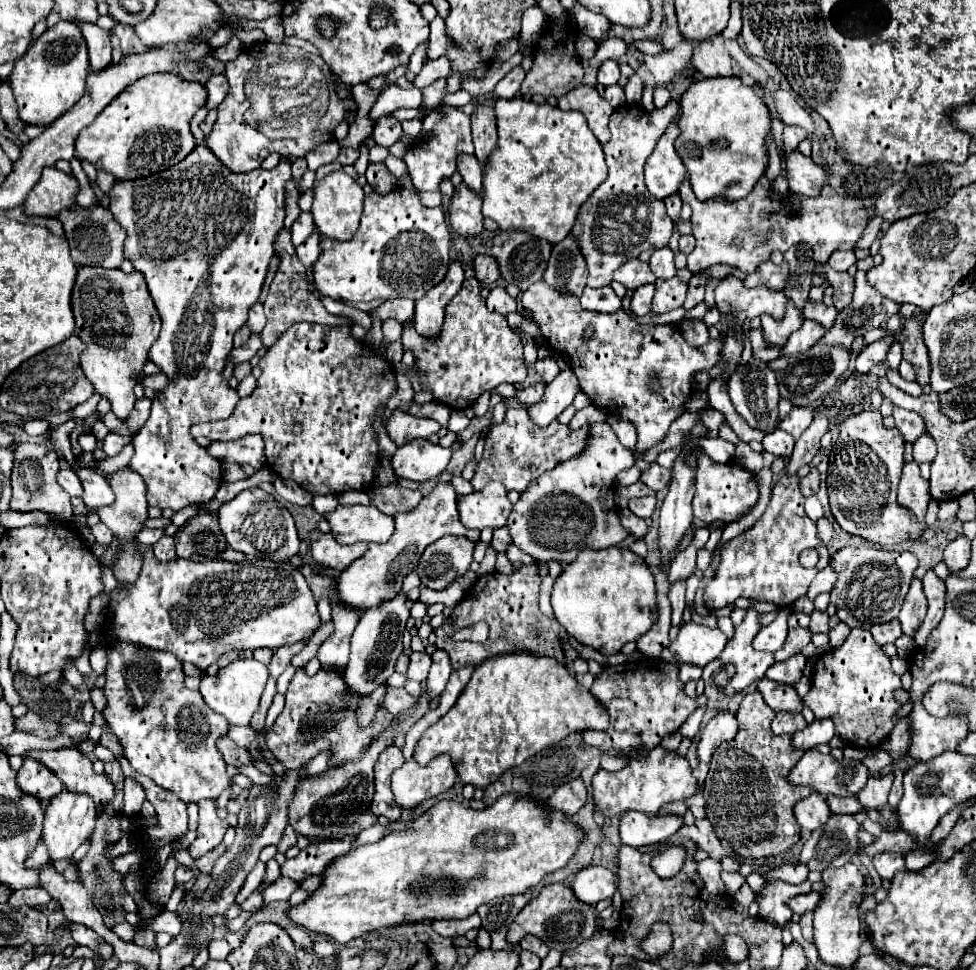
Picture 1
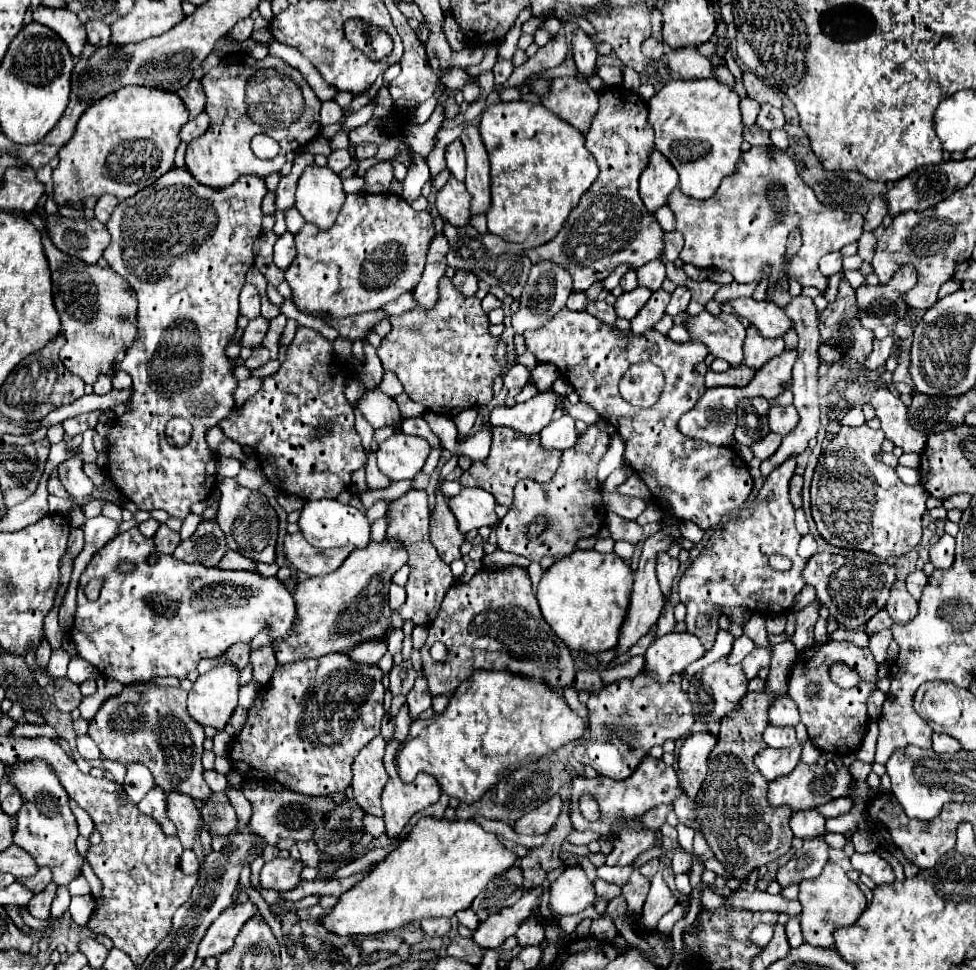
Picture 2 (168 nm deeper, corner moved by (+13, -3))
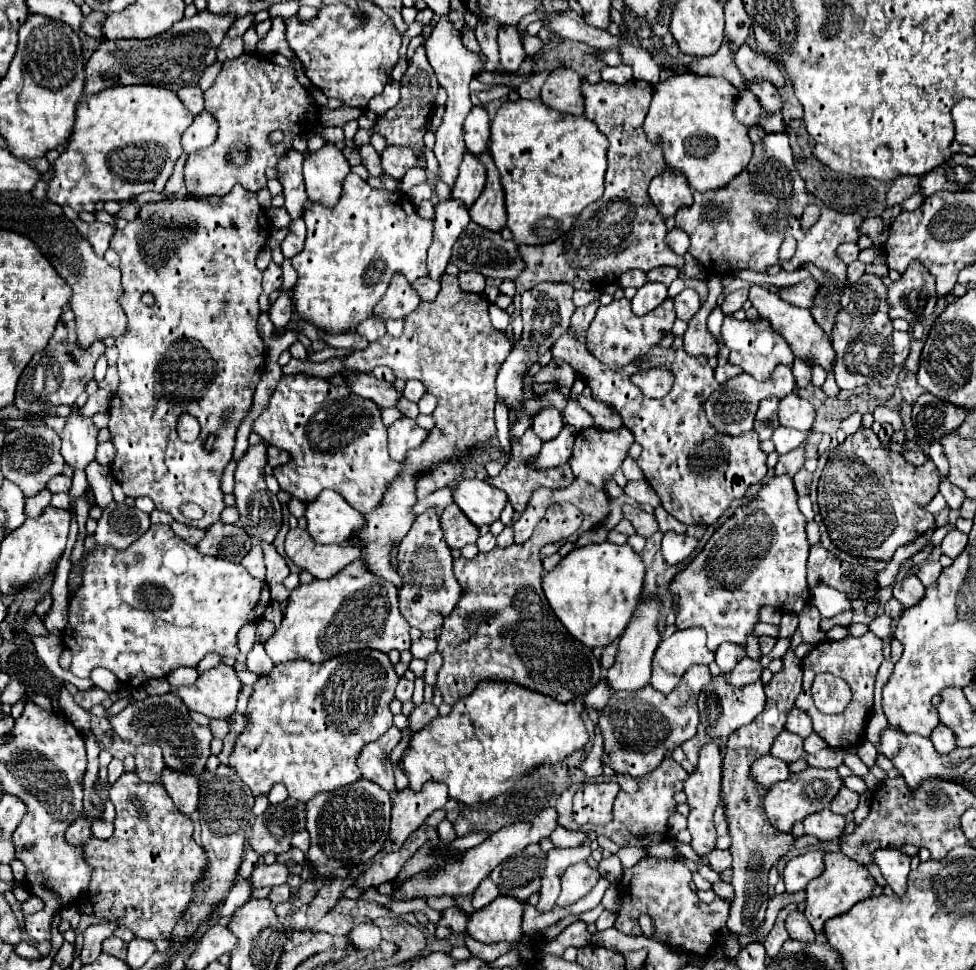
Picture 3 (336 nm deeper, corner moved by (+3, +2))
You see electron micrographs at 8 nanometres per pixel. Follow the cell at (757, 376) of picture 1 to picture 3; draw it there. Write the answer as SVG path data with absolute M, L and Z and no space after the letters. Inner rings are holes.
M565 332L555 346L551 348L553 356L571 364L571 368L585 380L591 388L591 396L615 408L623 418L623 424L635 434L635 440L643 446L643 452L637 460L647 482L657 492L661 506L679 522L691 524L715 524L729 504L737 498L743 498L751 484L757 484L767 474L767 454L761 450L759 440L769 440L779 428L777 420L777 396L761 400L755 416L755 436L753 430L733 438L713 430L707 422L703 404L711 396L719 382L713 376L705 356L687 356L683 350L673 348L651 348L649 356L643 356L637 364L627 366L619 372L607 368L603 362L595 360L585 346L585 334L579 338L573 332ZM641 368L667 368L675 376L675 390L671 390L663 404L657 404L653 398L645 398L643 392L629 380L633 372Z

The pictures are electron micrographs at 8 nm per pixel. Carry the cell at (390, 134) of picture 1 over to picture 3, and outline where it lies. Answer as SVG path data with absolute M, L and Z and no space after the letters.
M361 146L359 152L361 152L361 158L363 158L361 164L367 168L367 172L369 172L371 176L379 176L383 170L381 170L381 156L375 152L375 148L371 148L371 146Z

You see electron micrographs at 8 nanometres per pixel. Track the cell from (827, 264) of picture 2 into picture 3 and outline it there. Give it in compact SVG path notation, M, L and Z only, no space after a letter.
M851 242L851 244L841 244L841 246L839 246L839 258L841 258L845 264L855 262L857 256L859 256L859 246L857 246L855 242Z

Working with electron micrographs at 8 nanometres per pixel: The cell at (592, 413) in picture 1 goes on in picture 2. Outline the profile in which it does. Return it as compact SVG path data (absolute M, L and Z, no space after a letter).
M563 415L557 421L551 421L541 433L541 445L545 449L569 449L577 441L575 419L571 415Z

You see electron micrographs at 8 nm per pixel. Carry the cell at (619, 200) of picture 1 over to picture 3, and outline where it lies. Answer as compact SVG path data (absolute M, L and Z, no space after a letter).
M631 80L623 86L585 82L581 84L581 92L585 98L585 116L609 138L605 194L589 204L579 214L573 228L559 240L543 246L519 246L525 270L515 278L517 294L523 294L541 282L565 282L575 290L603 288L633 268L649 272L661 266L683 266L683 258L667 248L665 220L655 212L647 194L649 182L659 176L659 172L665 172L663 152L651 148L643 136L643 120L653 98L653 86L643 80Z

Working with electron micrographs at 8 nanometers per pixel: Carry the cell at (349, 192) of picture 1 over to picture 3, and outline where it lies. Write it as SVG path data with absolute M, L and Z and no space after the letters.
M325 144L315 152L307 152L303 160L307 196L327 206L339 202L341 184L349 172L349 162L335 144Z

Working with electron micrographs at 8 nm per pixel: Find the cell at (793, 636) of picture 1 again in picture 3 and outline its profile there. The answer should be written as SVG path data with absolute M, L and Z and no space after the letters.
M743 658L735 668L733 672L729 672L725 676L727 684L733 686L733 688L741 688L745 684L751 684L751 682L757 682L761 678L761 666L757 660L751 660L751 658Z

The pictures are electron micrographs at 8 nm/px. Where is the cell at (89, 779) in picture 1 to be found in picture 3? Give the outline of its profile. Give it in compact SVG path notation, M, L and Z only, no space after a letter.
M125 772L109 792L115 806L115 832L105 842L85 842L85 860L93 868L89 900L93 914L105 920L119 920L139 938L155 942L157 950L167 948L167 936L175 920L191 900L191 888L203 872L207 856L193 840L189 816L179 812L161 782L143 782L135 772Z

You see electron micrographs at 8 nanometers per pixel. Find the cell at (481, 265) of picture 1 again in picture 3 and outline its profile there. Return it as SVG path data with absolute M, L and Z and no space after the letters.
M459 272L459 286L463 292L483 292L485 276L479 276L479 272Z

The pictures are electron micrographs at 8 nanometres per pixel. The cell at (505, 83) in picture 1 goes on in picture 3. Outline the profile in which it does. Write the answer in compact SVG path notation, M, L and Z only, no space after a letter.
M501 26L499 34L497 34L497 44L499 44L499 58L501 64L505 66L505 70L515 72L521 62L527 58L523 46L521 46L521 38L515 26Z

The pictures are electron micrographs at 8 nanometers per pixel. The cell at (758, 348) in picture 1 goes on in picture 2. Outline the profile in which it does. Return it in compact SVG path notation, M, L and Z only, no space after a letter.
M707 311L689 319L685 325L691 333L693 341L703 341L709 345L709 351L725 359L731 367L743 365L743 339L745 327L733 313L721 311L719 315L711 315Z

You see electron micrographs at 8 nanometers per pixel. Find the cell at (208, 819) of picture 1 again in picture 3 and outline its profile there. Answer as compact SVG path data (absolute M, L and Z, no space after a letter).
M163 768L161 772L161 784L167 788L171 798L175 800L175 806L183 814L191 814L197 810L199 802L199 782L191 774L183 774L171 768Z

